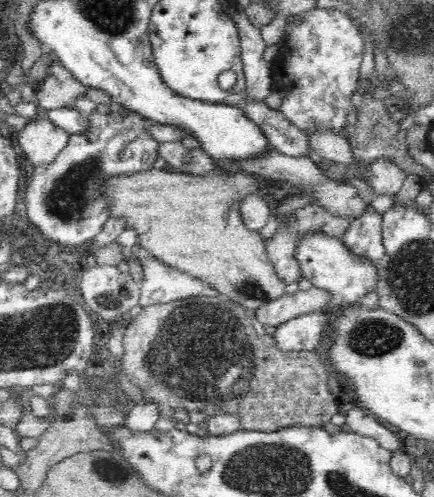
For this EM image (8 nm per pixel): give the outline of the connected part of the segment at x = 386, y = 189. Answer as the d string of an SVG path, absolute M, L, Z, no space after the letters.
M380 159L370 167L370 170L370 178L366 181L373 187L376 195L395 195L402 190L407 172L404 172L399 166Z

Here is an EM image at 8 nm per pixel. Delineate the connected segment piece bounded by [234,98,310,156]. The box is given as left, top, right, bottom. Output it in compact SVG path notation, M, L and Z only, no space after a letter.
M254 98L234 104L234 107L262 131L272 149L288 156L304 156L310 150L308 134L290 122L280 106L270 108L264 99Z

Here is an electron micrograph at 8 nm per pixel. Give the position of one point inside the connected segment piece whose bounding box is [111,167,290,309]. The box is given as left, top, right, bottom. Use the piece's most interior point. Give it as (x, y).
(194, 222)

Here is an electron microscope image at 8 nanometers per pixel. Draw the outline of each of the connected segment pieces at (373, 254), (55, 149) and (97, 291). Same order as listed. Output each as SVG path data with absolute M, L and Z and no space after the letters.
M366 204L360 216L354 219L354 224L346 232L343 241L354 254L367 255L374 261L380 260L385 255L383 214L374 211L372 205Z
M48 119L31 120L15 134L16 145L26 160L32 162L35 172L42 172L66 146L69 134L56 128Z
M97 263L88 267L81 276L78 298L86 302L106 321L114 321L128 314L130 309L139 304L140 285L136 284L128 272L121 272L116 265Z

